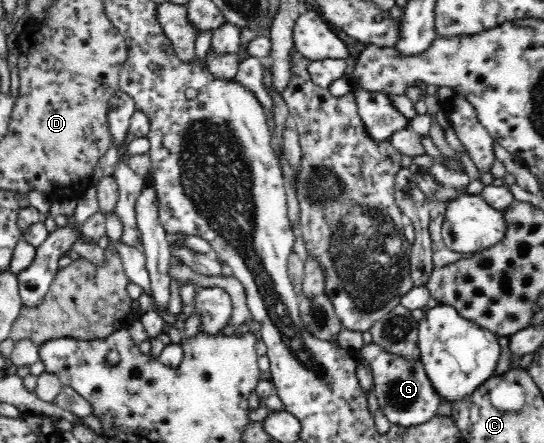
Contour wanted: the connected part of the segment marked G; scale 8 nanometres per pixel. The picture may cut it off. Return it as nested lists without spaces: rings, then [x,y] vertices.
[[[374,342],[357,350],[357,356],[366,361],[368,369],[372,371],[377,403],[383,407],[384,414],[392,425],[414,427],[416,424],[427,422],[438,414],[438,405],[442,397],[432,388],[426,369],[419,358],[407,359]]]

